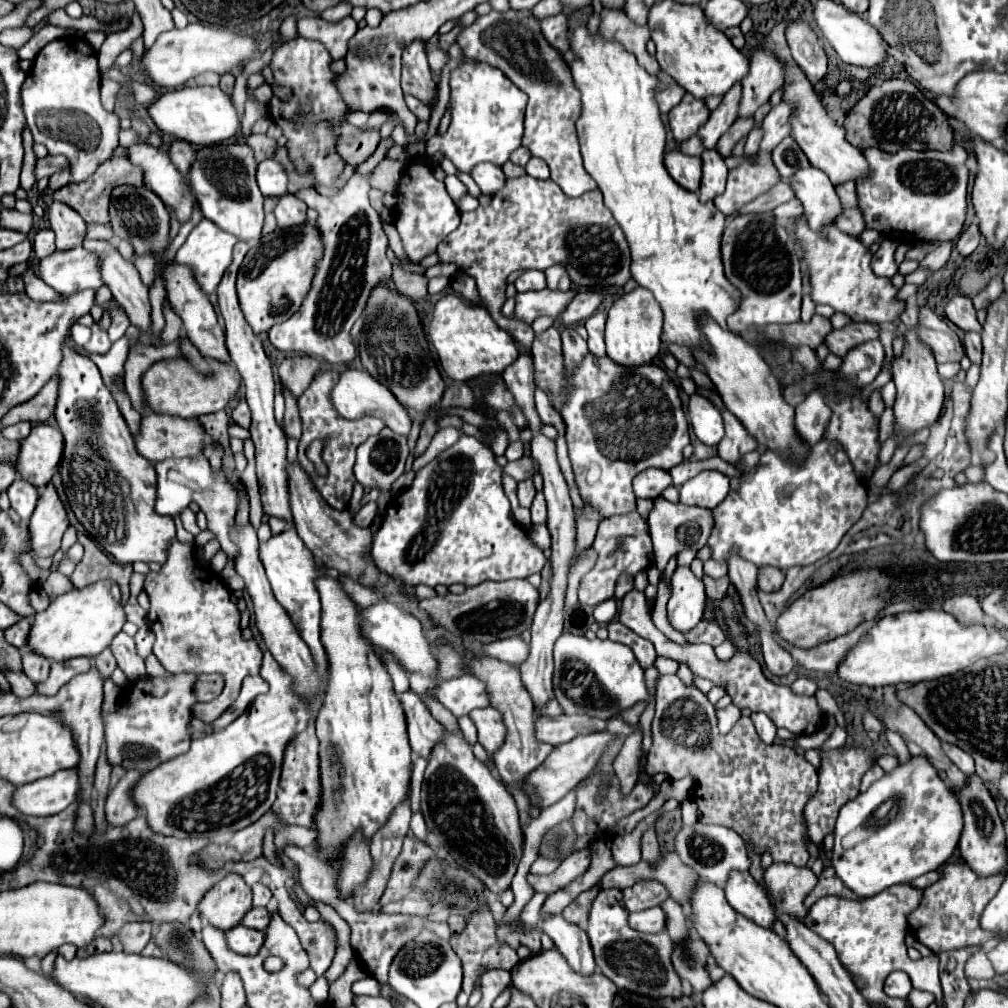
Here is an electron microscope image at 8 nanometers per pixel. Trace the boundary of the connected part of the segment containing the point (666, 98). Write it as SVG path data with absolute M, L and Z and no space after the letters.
M680 88L680 90L664 90L664 92L658 92L658 94L656 94L656 102L658 102L660 112L662 112L662 114L670 112L670 110L682 100L684 92L686 92L686 90L682 90L682 88Z

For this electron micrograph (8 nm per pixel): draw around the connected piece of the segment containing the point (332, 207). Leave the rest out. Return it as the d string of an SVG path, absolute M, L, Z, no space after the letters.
M382 138L374 156L358 166L356 176L352 176L336 196L322 196L314 188L302 188L294 194L298 200L306 202L308 208L318 212L316 228L324 240L324 254L322 260L318 260L312 288L306 294L306 300L302 300L298 312L268 332L272 346L278 350L312 354L328 364L348 364L356 358L356 346L350 340L350 328L360 318L372 288L392 274L392 264L386 256L388 236L382 228L378 212L368 202L368 192L370 174L386 158L386 152L394 144L396 142L392 138Z

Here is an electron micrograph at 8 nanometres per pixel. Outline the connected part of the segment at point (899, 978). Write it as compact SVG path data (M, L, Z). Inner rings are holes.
M892 972L888 978L886 978L886 984L884 984L884 992L890 996L890 998L906 998L912 990L912 984L910 984L910 978L906 972Z

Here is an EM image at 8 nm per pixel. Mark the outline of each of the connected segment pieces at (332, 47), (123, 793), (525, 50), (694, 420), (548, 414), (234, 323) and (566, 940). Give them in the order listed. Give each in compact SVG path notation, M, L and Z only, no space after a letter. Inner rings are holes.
M306 16L298 20L298 34L310 40L318 40L326 46L334 60L342 60L348 51L348 40L358 30L358 24L352 16L346 16L340 22L326 22L316 16Z
M128 772L106 800L106 820L110 826L124 826L138 816L138 808L130 800L130 788L144 772Z
M492 10L486 16L478 16L472 26L464 28L458 44L468 58L500 68L522 92L528 94L530 100L526 106L522 146L526 146L532 156L542 158L550 166L550 178L564 190L564 194L582 196L584 192L594 190L596 184L582 166L580 144L576 136L576 120L582 112L582 102L578 100L570 66L562 60L560 68L560 54L554 52L550 44L546 44L546 38L540 30L540 20L530 10Z
M692 394L690 404L688 404L688 416L690 416L690 424L694 428L694 434L700 442L704 442L708 446L716 446L722 440L724 424L722 424L722 416L720 416L718 408L712 404L712 400L708 400L702 394Z
M537 386L534 392L534 399L535 399L535 405L536 405L537 412L542 422L544 424L554 426L556 430L558 431L559 441L560 439L562 439L562 444L558 442L557 449L559 447L560 448L559 450L566 450L566 449L561 449L562 446L566 448L566 442L564 439L565 425L562 420L562 417L551 406L551 403L549 401L547 394L543 390L540 390L540 388L538 388Z
M238 242L234 246L232 264L230 264L230 268L226 270L226 276L222 276L222 280L216 288L218 306L220 306L220 314L224 318L224 324L226 324L226 346L228 346L228 352L230 352L230 358L232 358L234 366L238 368L238 372L244 380L246 402L250 404L250 410L252 410L250 434L252 434L252 442L256 446L256 474L258 474L264 512L270 514L270 516L280 516L280 518L292 522L292 514L290 514L290 508L288 508L288 484L286 484L286 436L274 420L272 368L270 368L270 360L264 354L260 338L252 332L252 328L244 320L244 314L242 314L240 304L238 304L238 296L236 296L236 286L234 286L238 268L240 268L246 252L248 252L246 242Z
M548 916L540 928L554 940L574 972L582 976L592 976L596 972L588 934L580 926L566 922L562 916Z

